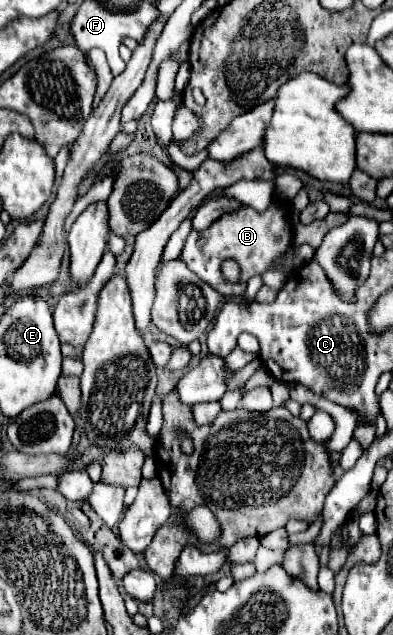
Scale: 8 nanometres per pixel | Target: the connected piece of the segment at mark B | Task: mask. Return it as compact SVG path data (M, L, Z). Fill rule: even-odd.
M275 202L265 212L255 212L253 208L241 206L237 212L223 214L217 222L213 222L207 230L193 230L187 236L187 242L183 246L183 252L179 256L181 262L187 264L191 272L195 272L203 282L207 282L217 292L229 296L229 294L245 294L247 280L255 274L263 274L271 268L273 260L287 252L291 246L291 222L289 222L289 208ZM199 240L205 240L203 246L199 246ZM225 258L233 258L241 266L241 278L237 284L229 284L221 276L221 262Z

